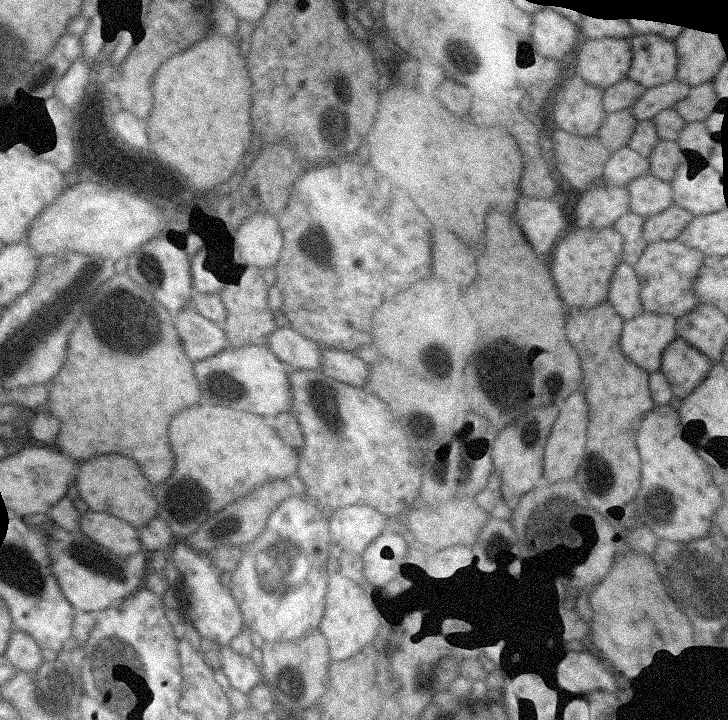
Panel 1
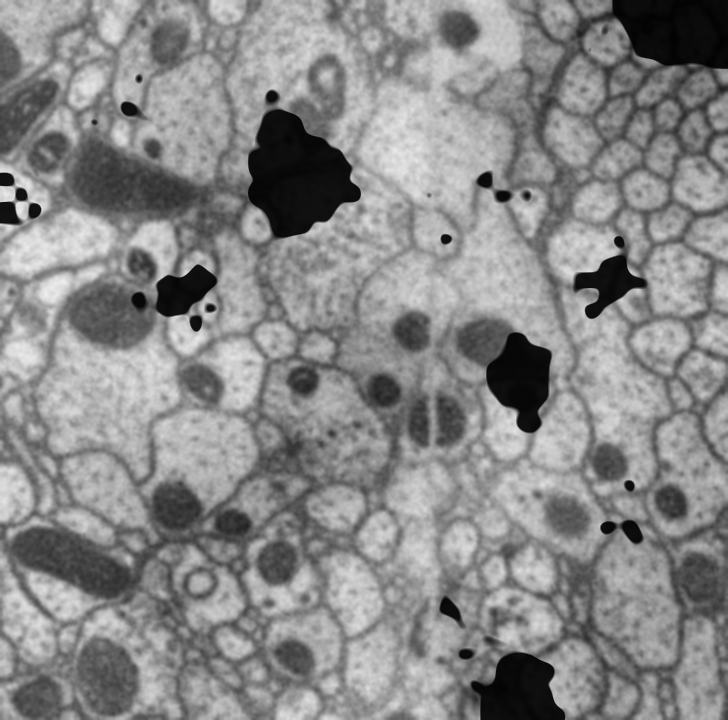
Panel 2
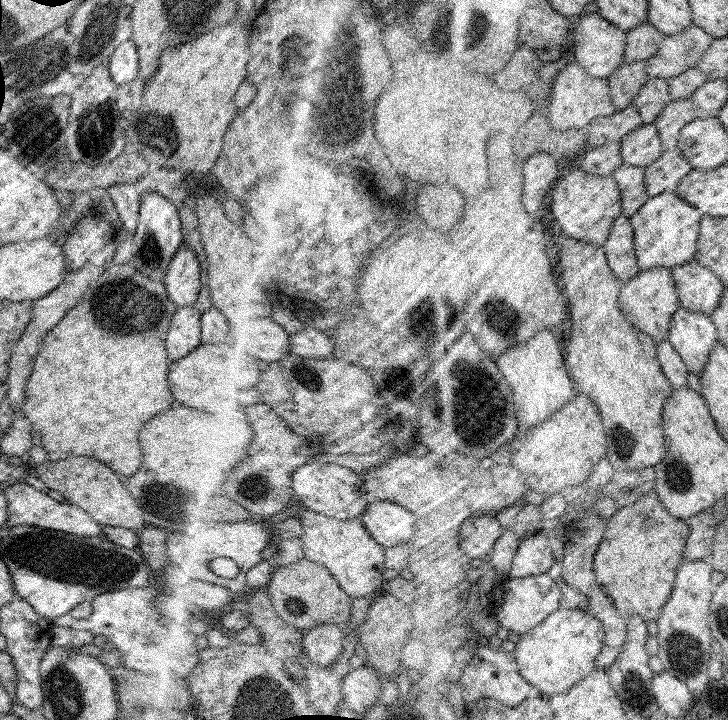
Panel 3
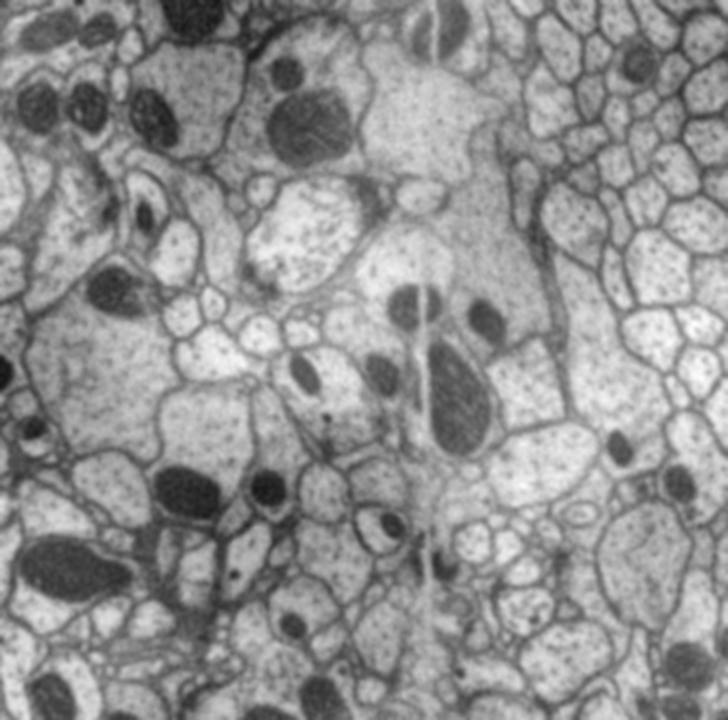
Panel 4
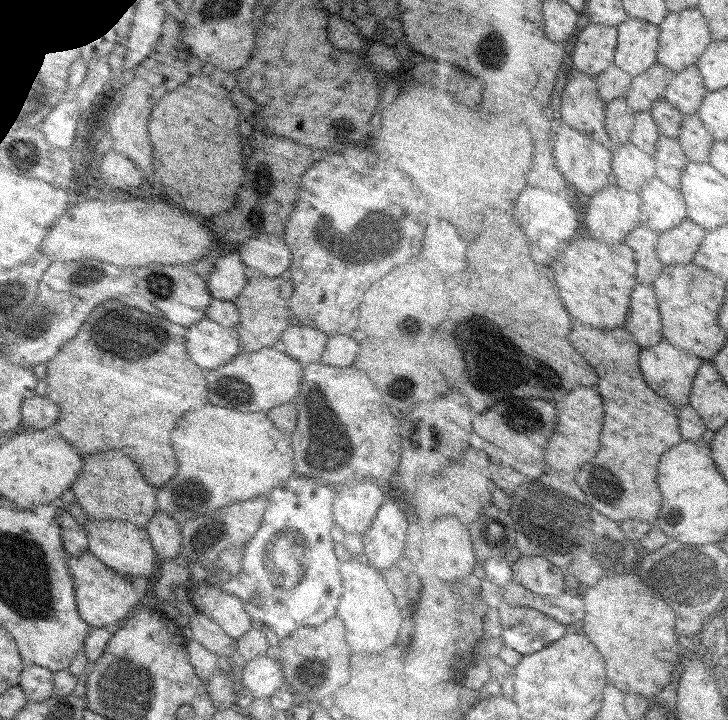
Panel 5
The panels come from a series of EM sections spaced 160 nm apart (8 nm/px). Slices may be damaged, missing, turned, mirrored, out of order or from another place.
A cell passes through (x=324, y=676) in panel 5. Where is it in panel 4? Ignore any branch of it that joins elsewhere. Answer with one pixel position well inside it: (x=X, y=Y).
(x=299, y=608)

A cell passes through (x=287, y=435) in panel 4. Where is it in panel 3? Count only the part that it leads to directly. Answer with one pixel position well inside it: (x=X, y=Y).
(x=260, y=486)

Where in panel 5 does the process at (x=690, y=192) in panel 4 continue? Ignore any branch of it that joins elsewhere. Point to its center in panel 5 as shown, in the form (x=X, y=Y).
(x=713, y=201)

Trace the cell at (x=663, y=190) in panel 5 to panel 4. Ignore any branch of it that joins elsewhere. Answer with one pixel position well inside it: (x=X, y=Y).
(x=618, y=168)

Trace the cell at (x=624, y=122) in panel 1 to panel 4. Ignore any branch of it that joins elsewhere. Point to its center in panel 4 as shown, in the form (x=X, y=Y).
(x=592, y=92)

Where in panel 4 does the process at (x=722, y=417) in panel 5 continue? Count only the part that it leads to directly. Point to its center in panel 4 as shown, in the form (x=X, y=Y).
(x=701, y=367)

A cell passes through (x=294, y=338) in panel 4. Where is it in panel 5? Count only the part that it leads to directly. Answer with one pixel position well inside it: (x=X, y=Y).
(x=342, y=351)

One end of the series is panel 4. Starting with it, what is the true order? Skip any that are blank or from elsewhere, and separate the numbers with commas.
4, 3, 2, 1, 5

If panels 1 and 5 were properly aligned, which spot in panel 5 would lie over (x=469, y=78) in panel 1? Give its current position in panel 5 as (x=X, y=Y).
(x=490, y=60)

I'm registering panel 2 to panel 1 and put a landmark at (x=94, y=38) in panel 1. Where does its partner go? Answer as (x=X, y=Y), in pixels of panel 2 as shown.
(x=99, y=63)

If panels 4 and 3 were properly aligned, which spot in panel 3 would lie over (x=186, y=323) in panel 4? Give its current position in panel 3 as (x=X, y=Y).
(x=185, y=339)

